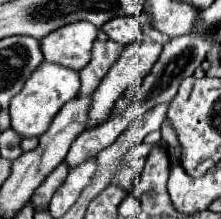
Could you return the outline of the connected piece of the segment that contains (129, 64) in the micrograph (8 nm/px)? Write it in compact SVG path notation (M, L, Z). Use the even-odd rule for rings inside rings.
M136 41L124 49L120 59L112 65L112 69L94 93L90 119L86 127L90 127L94 121L102 121L102 117L106 117L110 105L114 105L114 99L118 99L120 93L138 87L138 81L142 81L142 73L146 73L146 69L154 65L154 57L158 57L160 51L162 45L146 41Z

